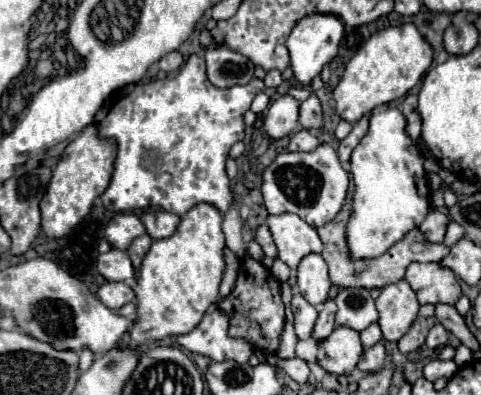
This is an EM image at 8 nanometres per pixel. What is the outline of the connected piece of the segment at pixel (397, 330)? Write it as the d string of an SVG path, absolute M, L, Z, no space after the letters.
M405 279L383 287L375 305L379 309L377 323L385 341L399 341L409 331L421 309L417 295Z

